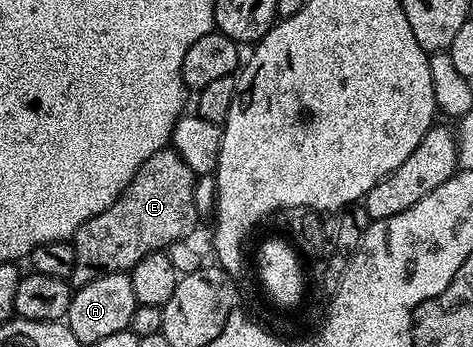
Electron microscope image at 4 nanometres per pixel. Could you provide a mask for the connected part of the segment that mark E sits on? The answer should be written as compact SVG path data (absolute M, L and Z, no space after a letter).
M172 149L152 153L152 157L148 157L148 161L140 165L140 169L136 169L136 177L132 177L120 197L116 197L116 201L112 201L112 205L108 205L104 213L96 213L96 217L84 221L84 225L80 225L80 229L75 233L72 242L78 266L74 269L73 282L81 285L107 271L128 273L144 257L157 251L165 252L167 247L181 239L189 240L200 219L194 196L195 178L194 171L188 169L188 165L184 165L182 158Z

